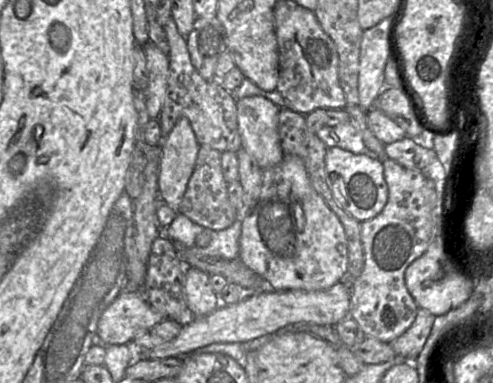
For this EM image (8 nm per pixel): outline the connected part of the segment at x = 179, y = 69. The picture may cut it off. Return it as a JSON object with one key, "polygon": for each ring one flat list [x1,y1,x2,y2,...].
{"polygon":[[172,17,164,26,164,30,169,45,169,73,162,111,158,119,162,138,168,136,180,117,186,117,200,146,208,145,220,153,237,153,242,147,237,120,237,100,218,79,207,81,200,76,191,62,186,38,178,32]]}

